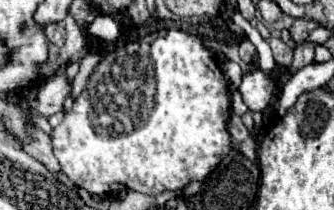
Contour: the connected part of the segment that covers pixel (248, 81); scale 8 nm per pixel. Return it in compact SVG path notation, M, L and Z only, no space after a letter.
M274 68L274 78L268 78L262 70L256 70L256 72L248 72L244 78L242 78L242 84L238 86L238 92L242 94L242 100L244 104L250 108L250 110L258 110L262 112L270 100L272 100L272 94L274 94L274 80L280 76L280 70Z

